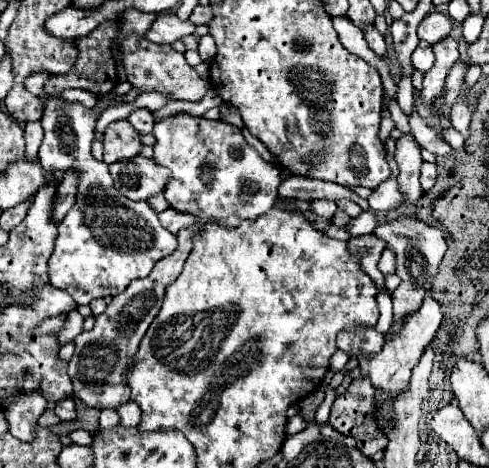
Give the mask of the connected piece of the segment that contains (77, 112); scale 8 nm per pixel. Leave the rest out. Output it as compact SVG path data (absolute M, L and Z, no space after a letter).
M48 95L46 111L40 119L44 141L38 157L44 169L54 171L48 183L62 181L68 169L80 171L76 203L58 225L56 245L48 261L50 283L66 291L78 305L122 293L130 281L146 277L154 263L170 255L178 245L176 237L160 225L152 207L146 201L130 201L120 195L108 173L108 165L92 157L90 145L100 115L98 107L88 109L82 103L62 103L58 95Z

